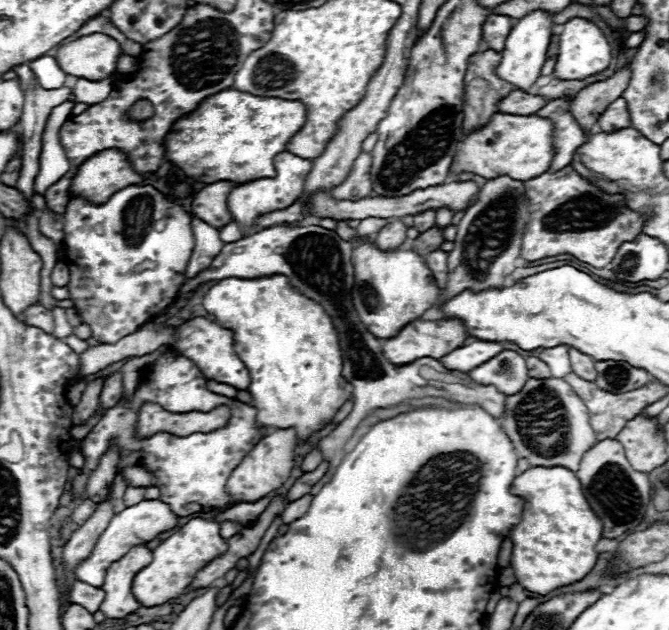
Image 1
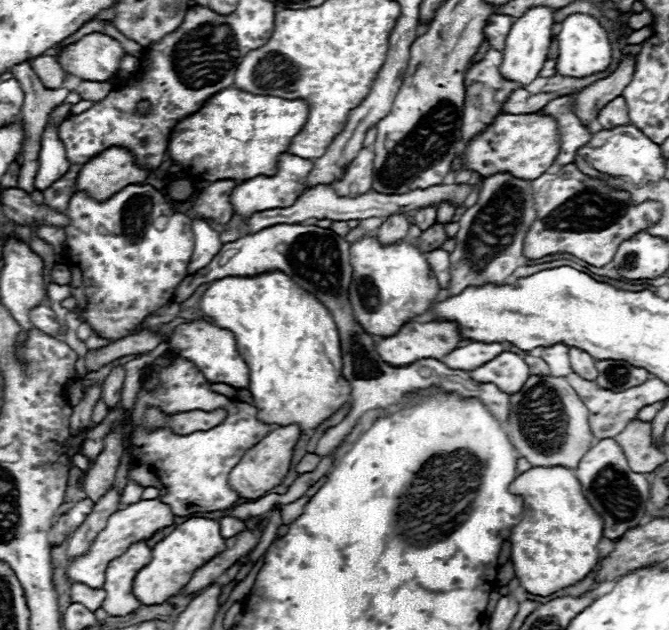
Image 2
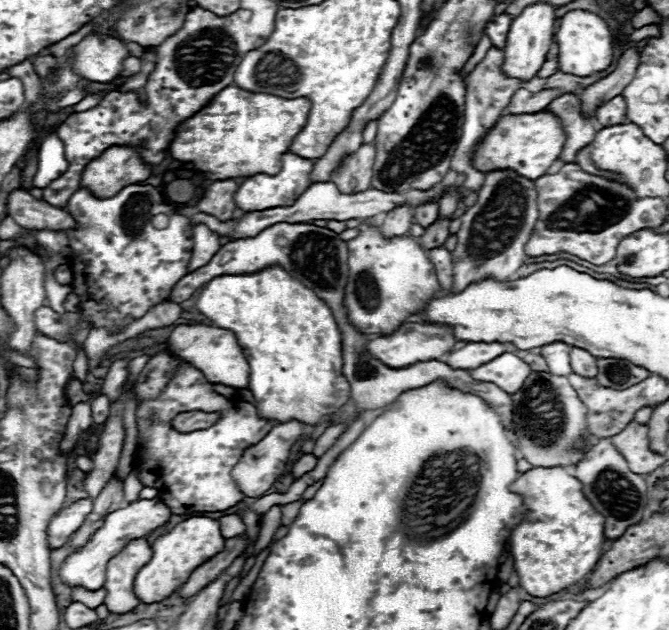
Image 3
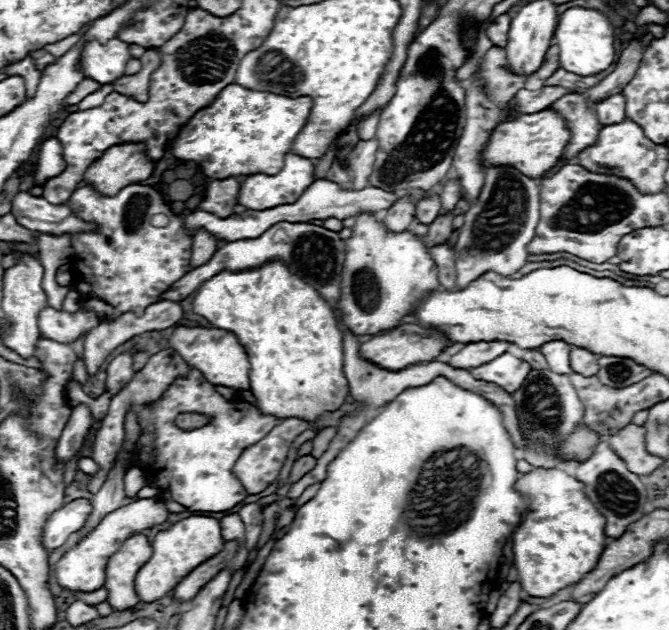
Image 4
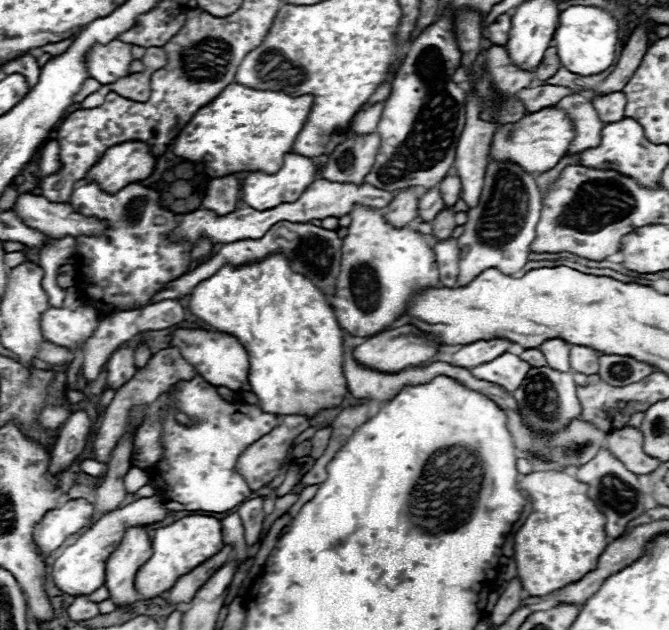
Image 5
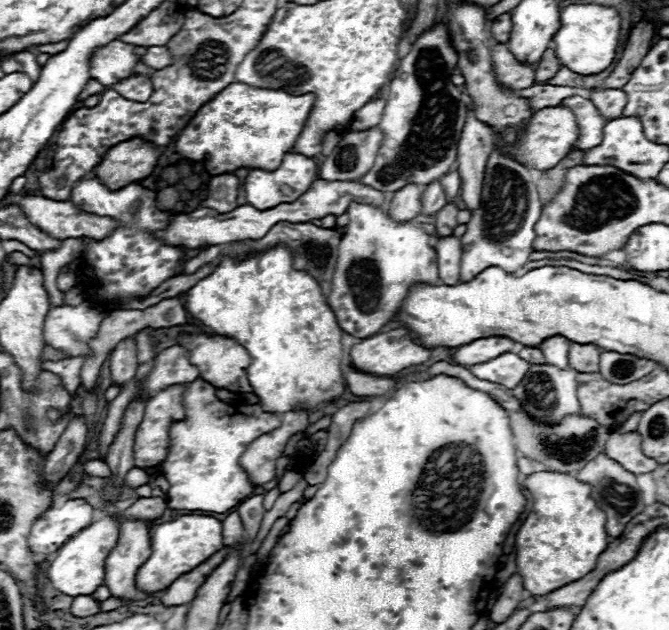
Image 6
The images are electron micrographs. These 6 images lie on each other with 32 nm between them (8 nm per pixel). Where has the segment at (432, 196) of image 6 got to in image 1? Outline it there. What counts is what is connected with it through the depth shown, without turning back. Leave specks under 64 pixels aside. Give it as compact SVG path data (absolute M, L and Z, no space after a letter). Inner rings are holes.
M434 210L416 214L416 216L414 216L414 228L422 234L422 232L426 232L426 230L430 230L430 228L434 226L434 218L436 218L436 212L434 212Z

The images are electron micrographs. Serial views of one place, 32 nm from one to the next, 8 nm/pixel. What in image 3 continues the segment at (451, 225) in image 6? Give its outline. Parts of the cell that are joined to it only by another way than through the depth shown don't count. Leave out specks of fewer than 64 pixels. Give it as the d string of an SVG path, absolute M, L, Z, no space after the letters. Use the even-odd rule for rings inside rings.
M436 220L432 226L426 228L426 232L418 238L418 244L424 248L424 250L432 250L432 248L438 248L446 242L446 238L450 236L448 234L448 224L450 220Z

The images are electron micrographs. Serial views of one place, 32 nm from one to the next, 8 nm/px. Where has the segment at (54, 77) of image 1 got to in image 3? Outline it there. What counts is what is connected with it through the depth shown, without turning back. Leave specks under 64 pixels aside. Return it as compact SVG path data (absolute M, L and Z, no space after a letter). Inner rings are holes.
M50 54L34 58L34 68L36 68L36 72L38 72L40 78L48 78L50 70L56 68L56 66L58 66L58 60L54 56L50 56Z

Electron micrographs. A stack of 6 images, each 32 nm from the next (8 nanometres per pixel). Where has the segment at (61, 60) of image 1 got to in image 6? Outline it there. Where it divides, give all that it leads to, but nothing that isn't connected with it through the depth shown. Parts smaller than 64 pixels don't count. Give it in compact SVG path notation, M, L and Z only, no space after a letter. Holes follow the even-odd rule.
M112 40L104 48L96 48L90 60L90 76L104 86L112 86L134 74L134 64L140 58L134 56L134 46L120 40Z

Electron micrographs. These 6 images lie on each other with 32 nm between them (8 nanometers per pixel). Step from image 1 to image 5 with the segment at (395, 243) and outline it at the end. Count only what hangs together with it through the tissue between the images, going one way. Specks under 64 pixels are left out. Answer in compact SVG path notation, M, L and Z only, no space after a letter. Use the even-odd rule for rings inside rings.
M406 188L386 208L386 220L394 228L404 228L418 216L418 194L418 188Z

